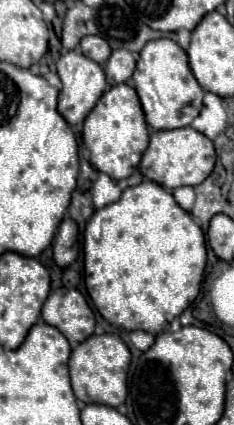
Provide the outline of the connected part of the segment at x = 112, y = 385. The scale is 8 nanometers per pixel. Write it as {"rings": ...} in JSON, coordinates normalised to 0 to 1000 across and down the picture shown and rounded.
{"rings":[[[436,786],[393,791],[376,805],[350,805],[308,824],[299,838],[299,894],[316,932],[359,951],[444,951],[504,960],[530,951],[547,913],[538,913],[538,885],[556,866],[556,824],[530,809],[530,800],[496,786]]]}

